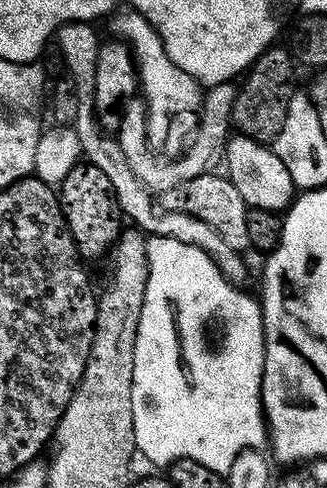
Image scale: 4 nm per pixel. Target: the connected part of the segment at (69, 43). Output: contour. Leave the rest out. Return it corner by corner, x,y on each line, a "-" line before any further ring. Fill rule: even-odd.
65,21
54,34
54,45
60,48
64,56
64,65
67,76
72,78
78,91
78,115
76,116
75,130
78,135
80,152
87,164
98,167
110,179
114,186
114,195
120,204
120,212
128,217
133,226
139,227
145,234
157,237
169,237
178,239
178,243
190,243
202,251
206,251
212,257
212,261
224,273
224,276
233,283
244,283
248,277
248,269
239,252
231,249
226,244
226,239
214,231
208,223
202,223
202,219
191,217
188,213
181,213
178,209
156,205
157,198
148,191
142,182
131,171
126,157
122,153
117,138
109,135
101,129
96,122
96,109
94,108
94,67
98,63
98,51
102,44
102,37
96,34
95,24
87,21
-
156,200
156,201
155,201

